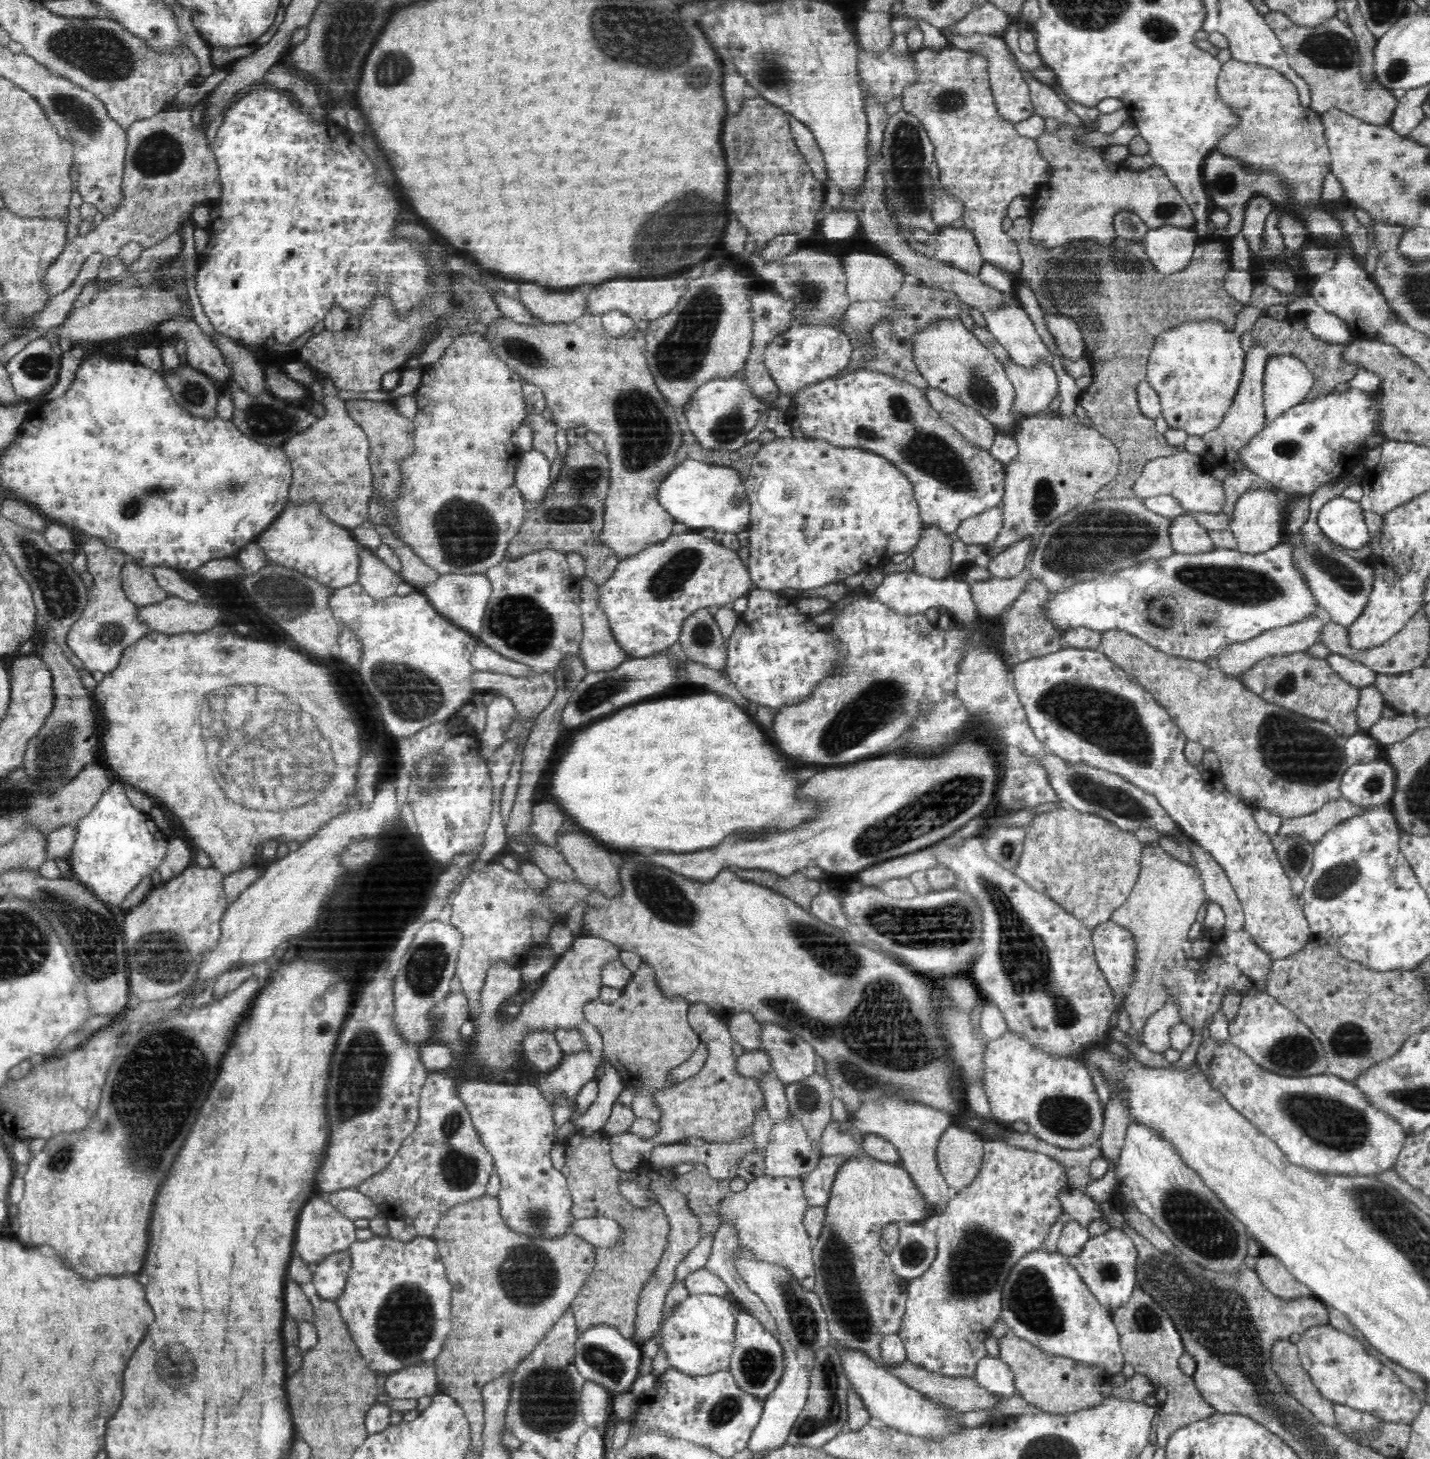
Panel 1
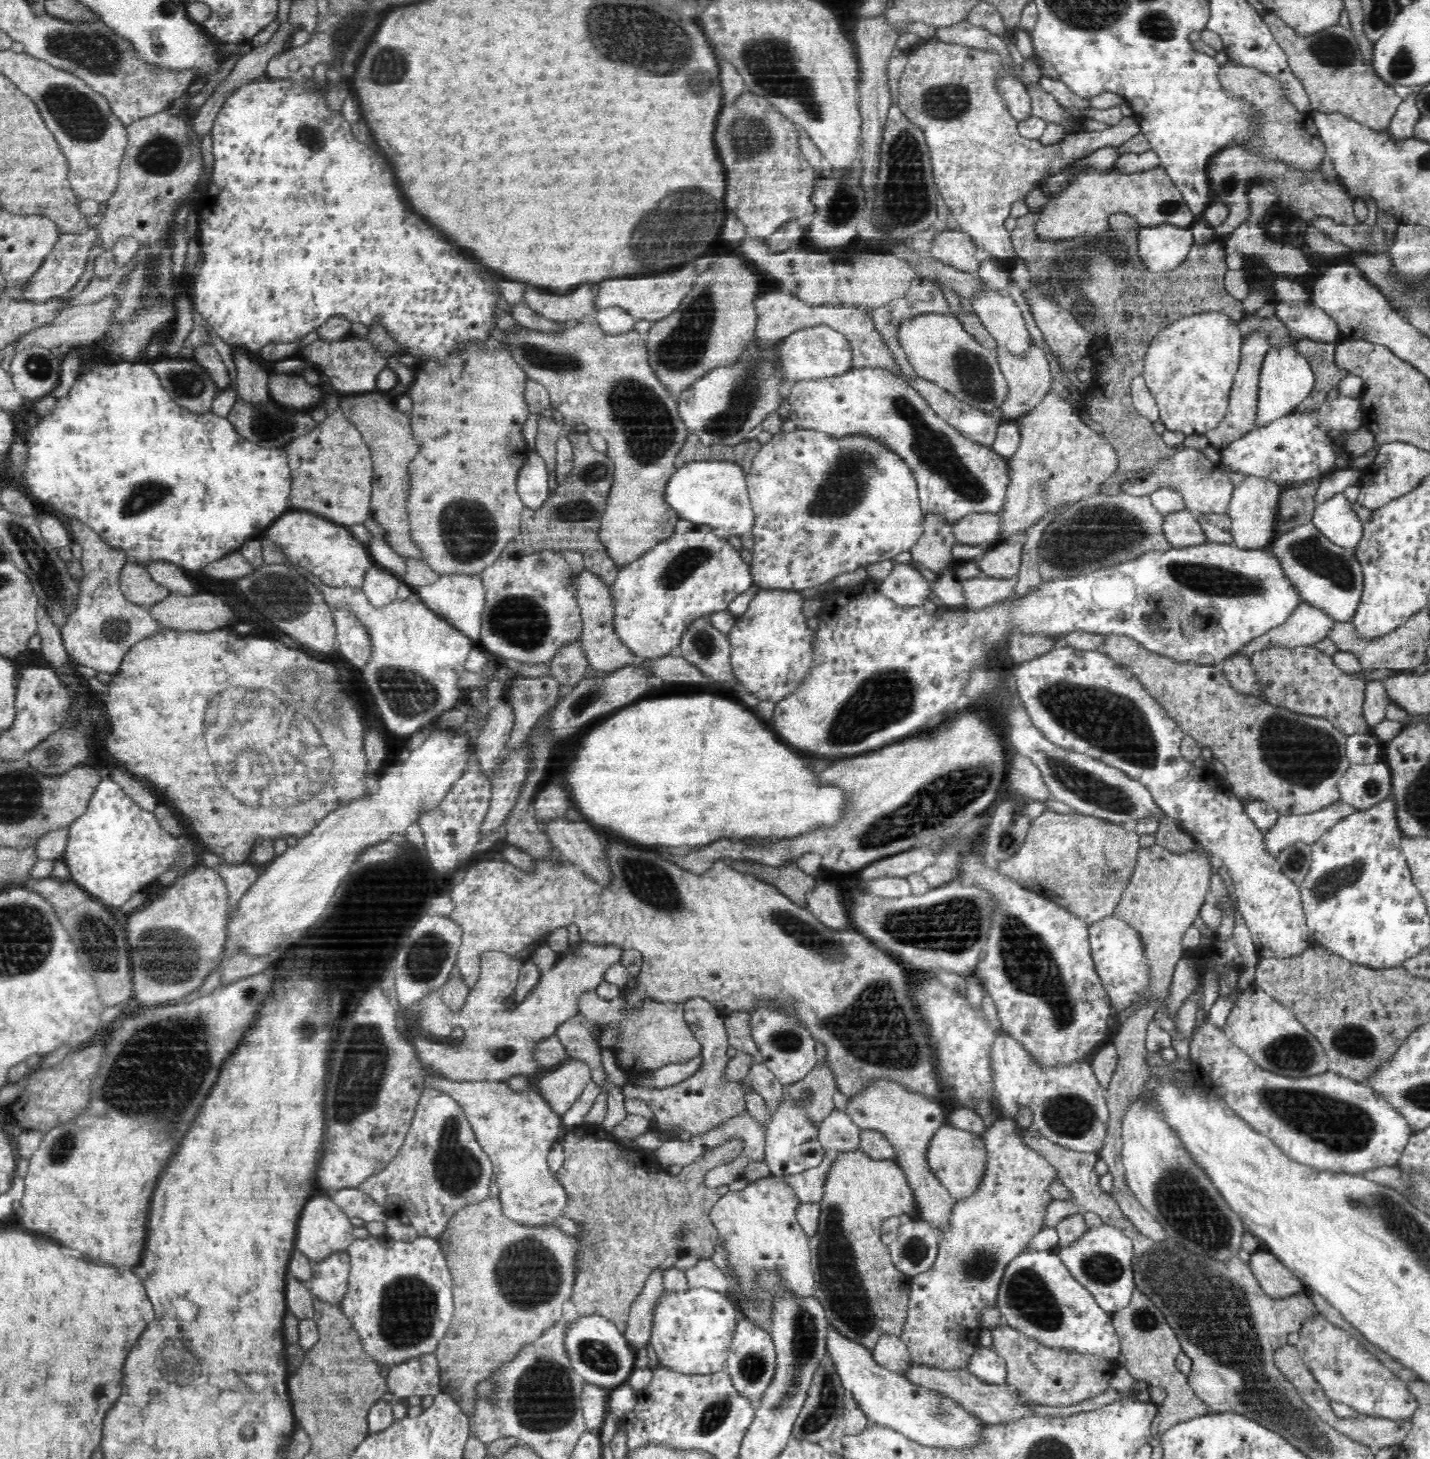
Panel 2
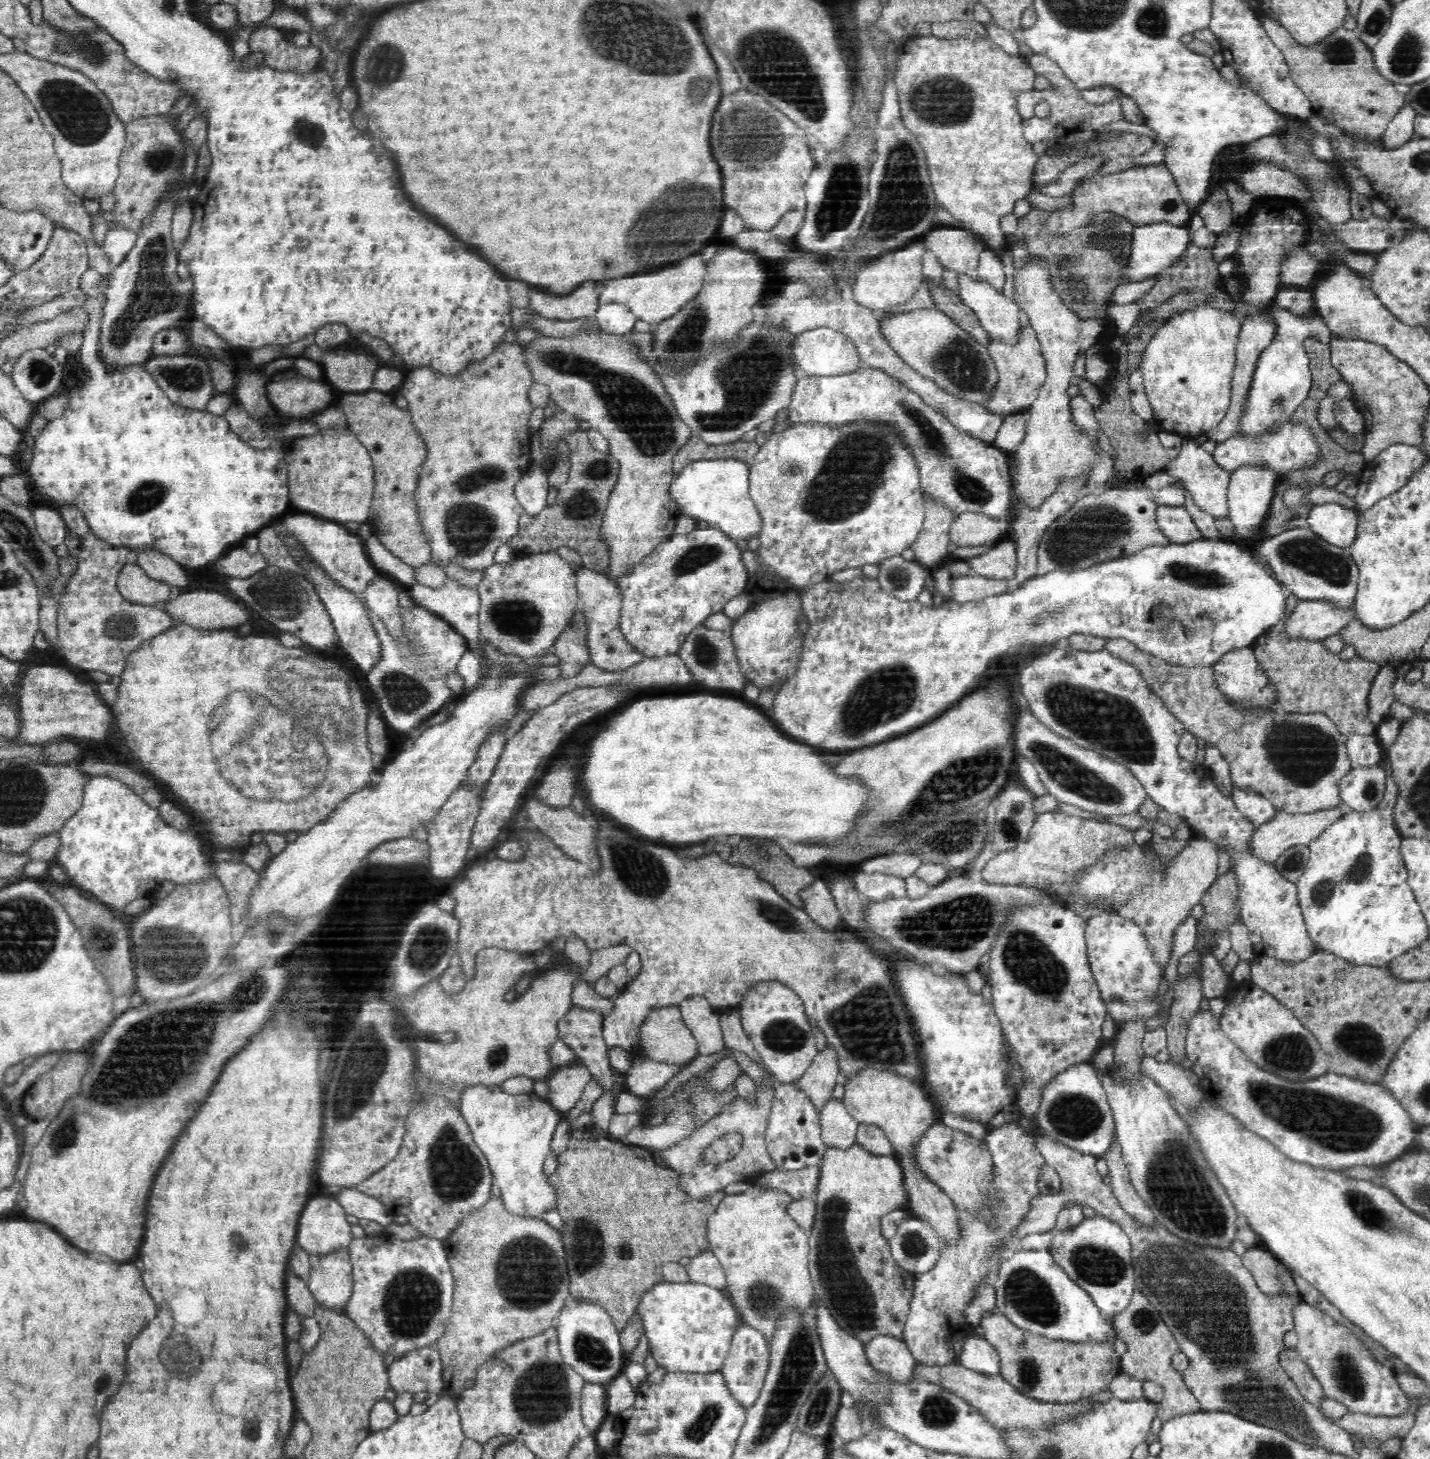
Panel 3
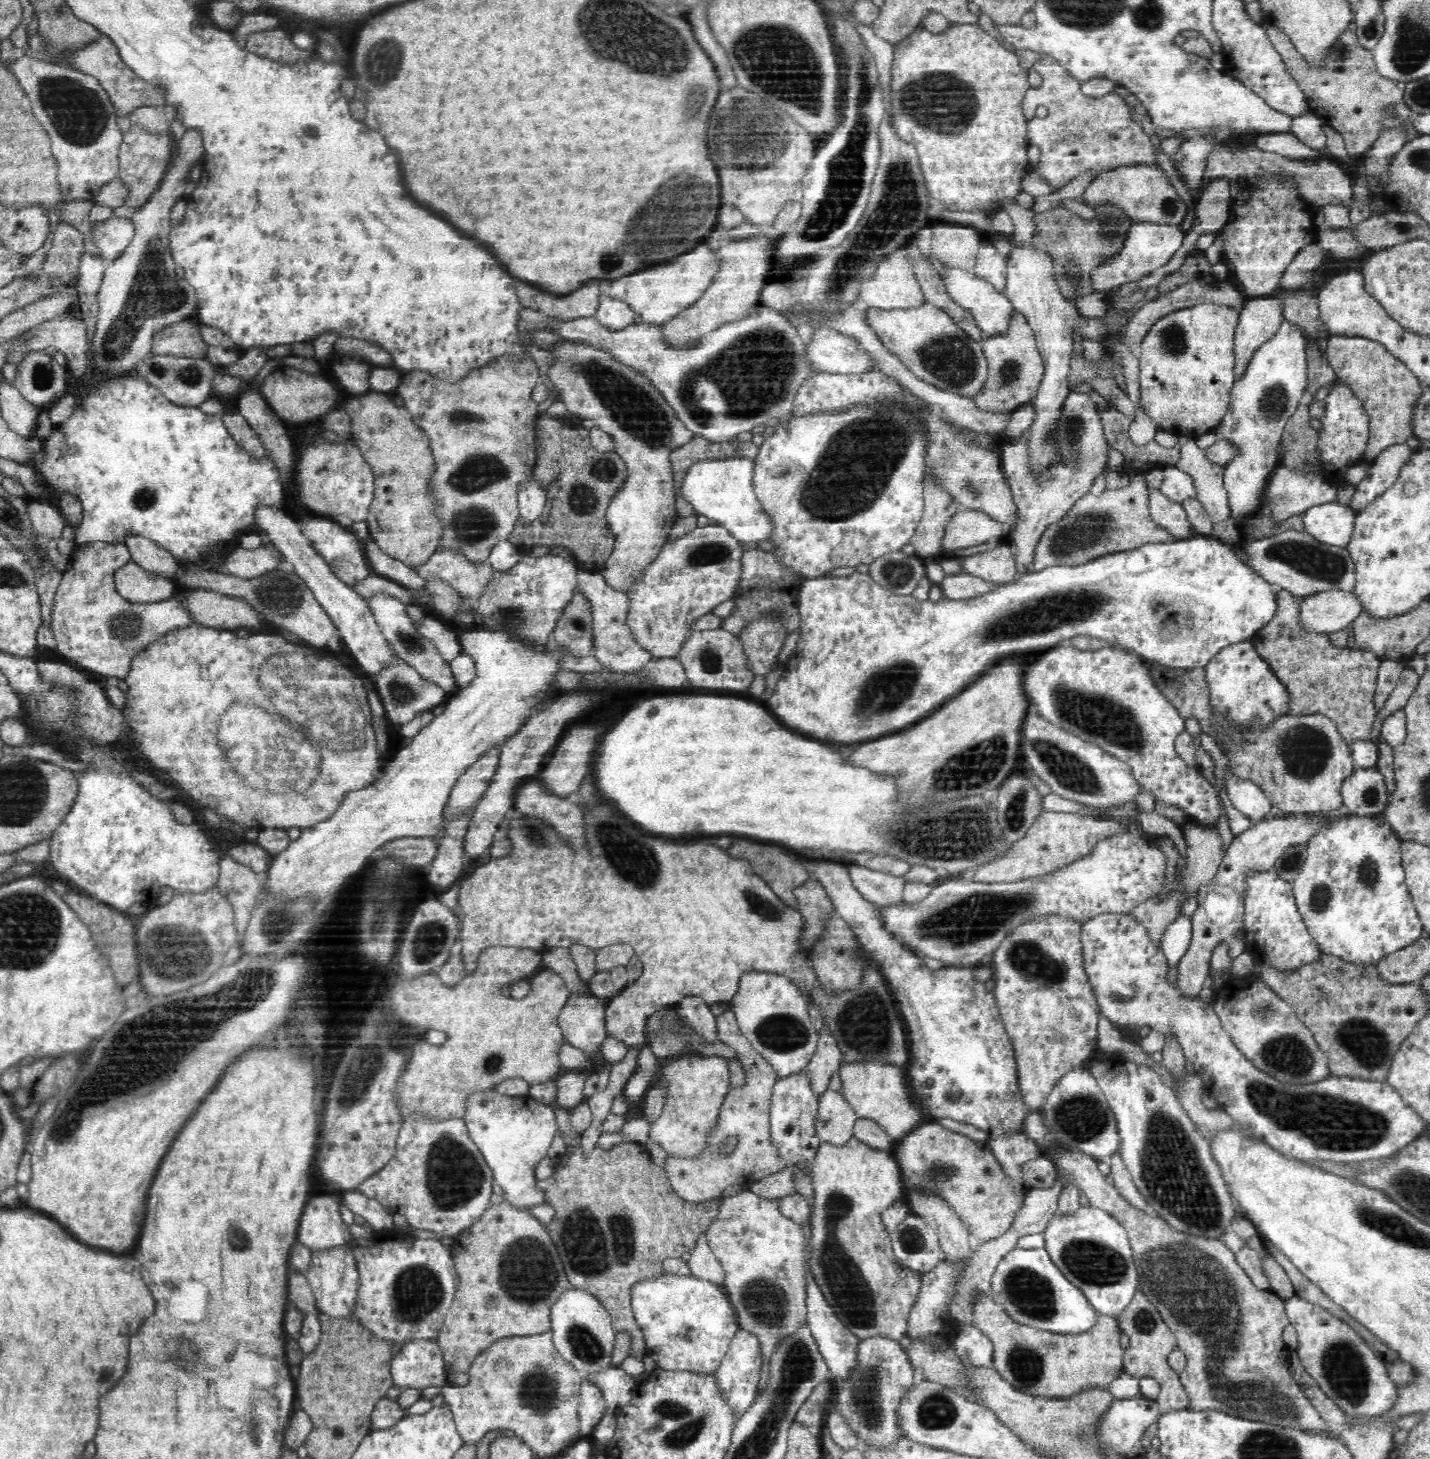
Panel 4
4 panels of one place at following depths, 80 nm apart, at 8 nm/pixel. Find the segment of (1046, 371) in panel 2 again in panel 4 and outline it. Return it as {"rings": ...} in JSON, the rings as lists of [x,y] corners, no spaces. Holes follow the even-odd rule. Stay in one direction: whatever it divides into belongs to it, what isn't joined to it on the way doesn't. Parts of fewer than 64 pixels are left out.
{"rings":[[[1014,314],[1012,316],[1012,324],[1010,324],[1010,330],[1006,334],[992,335],[986,338],[983,336],[979,340],[979,343],[983,345],[984,356],[987,357],[987,364],[990,369],[990,378],[984,386],[984,390],[976,396],[976,398],[970,398],[974,404],[982,409],[982,412],[992,413],[1012,413],[1018,408],[1033,402],[1037,395],[1040,381],[1045,373],[1045,364],[1038,345],[1036,337],[1032,327],[1028,324],[1026,317],[1023,314]]]}

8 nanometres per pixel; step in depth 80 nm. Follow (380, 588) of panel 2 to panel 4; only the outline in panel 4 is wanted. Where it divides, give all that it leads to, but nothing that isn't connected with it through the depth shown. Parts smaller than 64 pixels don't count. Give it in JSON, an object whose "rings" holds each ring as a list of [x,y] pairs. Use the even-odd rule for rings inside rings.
{"rings":[[[381,591],[372,593],[369,596],[368,606],[372,609],[379,629],[396,656],[402,657],[408,664],[413,665],[419,671],[420,676],[426,677],[430,681],[435,681],[436,684],[440,685],[440,688],[449,691],[450,694],[461,688],[453,676],[450,665],[440,658],[440,654],[437,654],[432,642],[429,642],[428,639],[423,638],[416,632],[416,626],[413,626],[414,622],[408,616],[406,605],[401,600],[396,599],[391,593]]]}

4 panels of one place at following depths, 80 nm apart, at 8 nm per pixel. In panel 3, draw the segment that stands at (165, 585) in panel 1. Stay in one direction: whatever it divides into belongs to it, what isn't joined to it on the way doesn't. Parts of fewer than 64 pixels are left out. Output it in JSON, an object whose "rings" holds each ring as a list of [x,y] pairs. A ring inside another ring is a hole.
{"rings":[[[152,551],[138,552],[137,564],[152,579],[170,585],[175,592],[188,586],[188,574],[186,574],[182,565],[168,555],[161,555]]]}

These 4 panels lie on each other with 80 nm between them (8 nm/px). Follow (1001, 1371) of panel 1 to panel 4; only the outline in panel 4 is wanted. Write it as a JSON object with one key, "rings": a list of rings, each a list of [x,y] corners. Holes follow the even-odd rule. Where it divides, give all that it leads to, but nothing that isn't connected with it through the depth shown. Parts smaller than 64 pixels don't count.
{"rings":[[[961,1323],[960,1330],[955,1334],[956,1354],[969,1366],[992,1367],[992,1341],[974,1324]]]}

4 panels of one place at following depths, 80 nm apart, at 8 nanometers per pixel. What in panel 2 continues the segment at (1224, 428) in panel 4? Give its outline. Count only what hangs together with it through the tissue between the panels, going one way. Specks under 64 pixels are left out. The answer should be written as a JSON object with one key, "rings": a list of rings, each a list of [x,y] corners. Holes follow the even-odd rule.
{"rings":[[[1311,297],[1301,304],[1276,303],[1276,318],[1285,324],[1291,340],[1310,338],[1318,342],[1337,342],[1342,340],[1335,320],[1322,308],[1318,308]],[[1284,345],[1280,348],[1272,347],[1269,349],[1259,376],[1258,422],[1256,422],[1256,428],[1262,428],[1276,418],[1294,412],[1302,401],[1310,398],[1310,394],[1315,388],[1316,380],[1313,371],[1306,357],[1300,355],[1296,347]],[[1246,475],[1247,480],[1241,485],[1237,486],[1236,489],[1232,492],[1232,498],[1229,502],[1229,506],[1227,507],[1227,513],[1228,516],[1232,519],[1232,529],[1230,532],[1232,533],[1233,536],[1233,545],[1236,546],[1237,548],[1240,548],[1245,551],[1259,551],[1259,550],[1266,550],[1266,548],[1270,547],[1272,543],[1274,543],[1276,536],[1276,530],[1277,530],[1277,523],[1279,522],[1279,506],[1280,506],[1280,496],[1282,496],[1282,487],[1276,483],[1274,483],[1272,480],[1266,480],[1266,479],[1261,479],[1260,476],[1248,476]]]}

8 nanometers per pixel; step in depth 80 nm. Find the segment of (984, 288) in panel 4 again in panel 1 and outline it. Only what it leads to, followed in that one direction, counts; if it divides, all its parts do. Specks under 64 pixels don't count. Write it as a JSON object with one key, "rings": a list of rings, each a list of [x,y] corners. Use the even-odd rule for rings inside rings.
{"rings":[[[1010,301],[995,309],[983,310],[982,314],[986,320],[987,329],[1006,349],[1014,363],[1026,368],[1035,367],[1036,363],[1051,364],[1052,350],[1043,343],[1041,336],[1036,332],[1035,324],[1030,320],[1028,313],[1022,306],[1016,306]]]}

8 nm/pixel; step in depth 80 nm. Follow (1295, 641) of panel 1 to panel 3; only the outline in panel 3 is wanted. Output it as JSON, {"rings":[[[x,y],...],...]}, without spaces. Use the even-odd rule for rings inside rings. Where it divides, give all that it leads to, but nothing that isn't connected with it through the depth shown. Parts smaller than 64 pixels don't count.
{"rings":[[[1301,600],[1289,617],[1284,634],[1288,639],[1324,640],[1340,633],[1356,618],[1354,607],[1342,609],[1322,600]]]}

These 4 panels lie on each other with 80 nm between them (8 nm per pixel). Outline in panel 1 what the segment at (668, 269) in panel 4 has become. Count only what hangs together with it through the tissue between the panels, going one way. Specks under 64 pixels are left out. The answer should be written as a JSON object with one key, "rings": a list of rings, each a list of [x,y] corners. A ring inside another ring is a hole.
{"rings":[[[686,275],[652,280],[610,280],[604,284],[597,284],[588,290],[585,297],[586,312],[603,315],[605,312],[618,309],[636,322],[656,320],[656,318],[668,314],[680,302],[680,298],[684,296],[689,284]]]}

